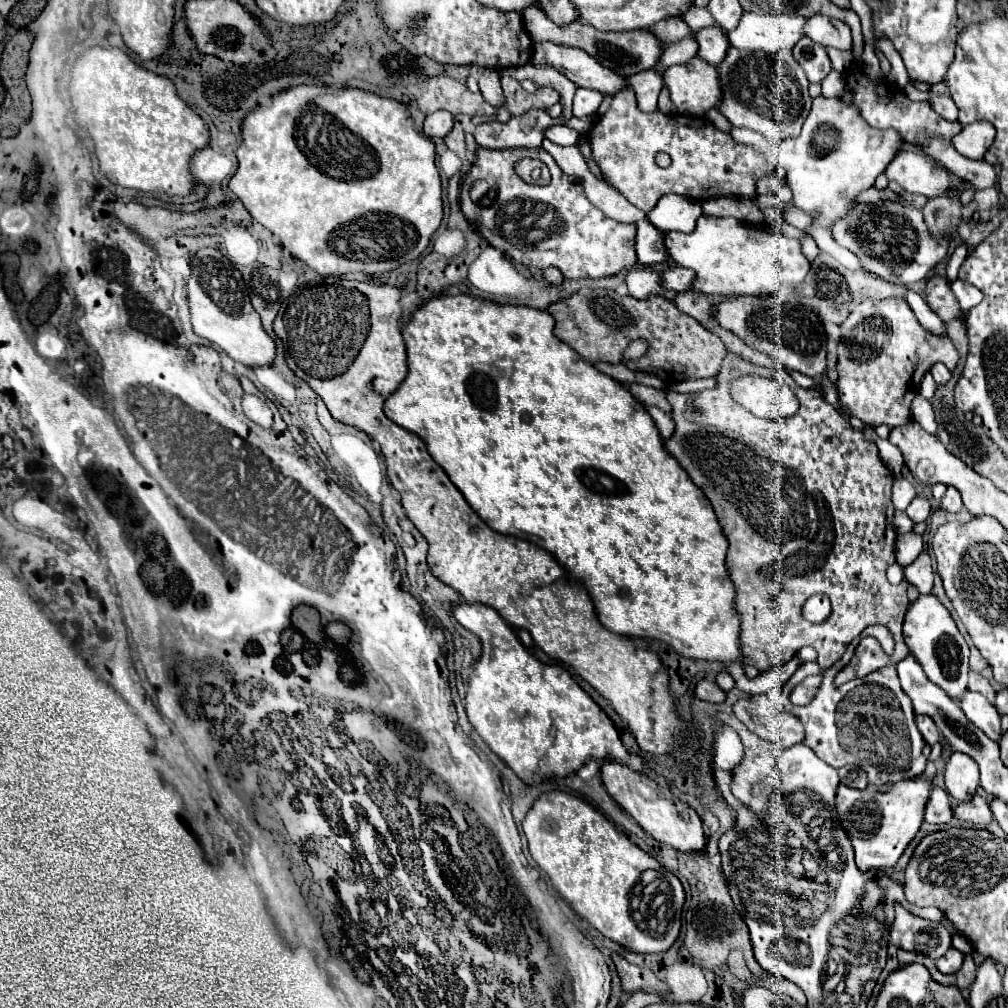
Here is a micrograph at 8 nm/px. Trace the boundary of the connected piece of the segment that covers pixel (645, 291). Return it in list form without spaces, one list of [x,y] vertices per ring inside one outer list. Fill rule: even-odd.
[[[638,268],[630,270],[624,278],[624,284],[626,284],[628,296],[634,296],[638,300],[644,300],[648,296],[662,296],[666,300],[676,298],[676,292],[664,290],[660,286],[660,274],[650,272],[650,270],[638,270]]]

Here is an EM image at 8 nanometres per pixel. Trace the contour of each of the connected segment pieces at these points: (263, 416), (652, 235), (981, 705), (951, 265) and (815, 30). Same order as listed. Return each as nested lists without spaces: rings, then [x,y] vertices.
[[[244,394],[242,396],[242,408],[244,408],[246,416],[250,420],[254,420],[256,424],[260,424],[264,428],[272,426],[272,410],[268,408],[268,404],[262,398],[258,398],[254,394]]]
[[[640,220],[636,222],[638,234],[636,234],[636,256],[640,264],[658,264],[664,262],[668,258],[668,252],[664,248],[664,240],[662,234],[648,222],[648,220]]]
[[[966,690],[962,694],[962,700],[956,700],[956,704],[962,708],[966,718],[976,728],[980,728],[982,732],[986,732],[988,738],[998,742],[1002,730],[1000,730],[1000,714],[994,708],[994,704],[990,704],[982,694],[972,692],[972,690]]]
[[[960,244],[960,246],[950,254],[948,264],[946,264],[946,276],[948,276],[950,282],[954,282],[954,280],[958,278],[958,270],[960,270],[962,262],[966,260],[966,256],[968,256],[968,248],[966,248],[966,244]]]
[[[812,16],[804,26],[804,34],[810,36],[820,46],[832,46],[838,50],[852,50],[852,32],[850,26],[842,20],[830,16]]]

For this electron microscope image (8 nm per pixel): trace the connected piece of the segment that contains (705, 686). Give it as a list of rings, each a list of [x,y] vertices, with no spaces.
[[[702,680],[696,684],[696,690],[694,690],[696,698],[698,700],[704,700],[704,702],[714,702],[714,704],[720,704],[726,700],[726,692],[720,690],[714,682],[710,680]]]

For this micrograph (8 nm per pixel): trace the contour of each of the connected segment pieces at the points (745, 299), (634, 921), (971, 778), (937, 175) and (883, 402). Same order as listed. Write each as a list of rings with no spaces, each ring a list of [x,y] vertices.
[[[738,296],[716,304],[712,316],[724,330],[742,338],[750,348],[780,360],[788,370],[798,370],[810,378],[818,378],[826,370],[826,332],[818,316],[800,302],[786,304],[774,296]]]
[[[548,792],[534,802],[522,822],[522,828],[534,862],[550,876],[552,886],[572,906],[572,910],[588,920],[600,934],[638,954],[666,952],[674,944],[680,932],[684,904],[684,890],[680,880],[662,868],[642,848],[632,844],[624,834],[620,834],[614,824],[594,806],[568,792]]]
[[[958,750],[952,752],[946,760],[944,784],[946,784],[946,790],[958,802],[970,800],[978,788],[978,766],[976,766],[976,762]]]
[[[902,148],[884,174],[890,182],[896,182],[904,190],[926,198],[944,196],[952,186],[956,186],[956,176],[950,176],[942,166],[910,148]]]
[[[904,298],[864,300],[840,330],[838,396],[852,416],[870,426],[888,424],[894,428],[906,424],[910,420],[910,402],[918,394],[920,380],[930,366],[942,362],[948,370],[954,370],[958,364],[958,352],[950,338],[928,332]]]

